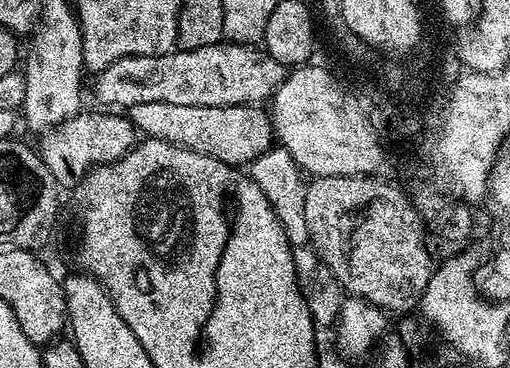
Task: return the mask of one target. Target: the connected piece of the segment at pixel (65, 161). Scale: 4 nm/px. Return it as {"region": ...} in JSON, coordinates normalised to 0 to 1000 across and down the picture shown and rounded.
{"region":[[[157,302],[82,364],[78,383],[84,386],[73,394],[75,413],[88,454],[96,454],[104,486],[120,508],[147,505],[188,451],[237,435],[269,389],[269,353],[255,323],[225,302],[194,304],[202,307]]]}

